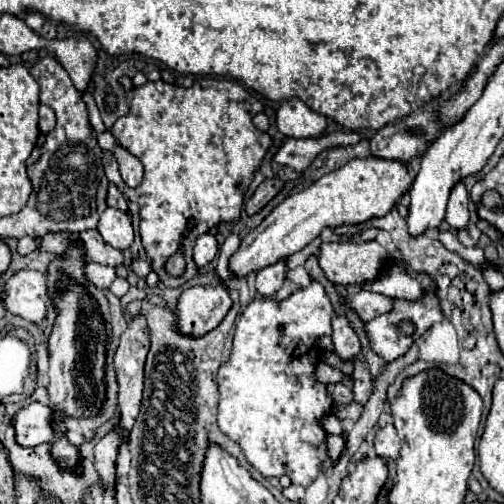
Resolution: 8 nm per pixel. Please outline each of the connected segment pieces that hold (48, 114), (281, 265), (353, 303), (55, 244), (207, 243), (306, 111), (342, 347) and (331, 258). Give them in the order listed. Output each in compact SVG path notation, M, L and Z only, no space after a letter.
M39 106L39 128L41 130L51 130L55 126L55 114L49 106Z
M279 260L263 270L257 272L257 282L255 288L261 296L273 296L285 282L285 272L287 272L287 264L285 260Z
M359 290L357 294L347 296L347 304L361 316L363 322L369 322L369 320L393 310L391 298L385 298L385 294L377 294L371 290Z
M45 234L41 250L53 252L53 254L63 254L67 248L67 240L69 240L69 234Z
M203 234L203 236L197 238L197 242L193 246L193 260L199 268L203 268L217 256L217 252L219 252L219 246L217 246L215 236Z
M291 98L277 110L277 128L291 138L317 138L327 128L327 118L313 112L299 98Z
M335 316L333 318L333 336L331 336L333 344L335 344L335 354L341 356L343 360L347 358L355 358L361 352L361 344L359 344L359 336L355 334L355 330L349 324L347 316Z
M331 242L319 248L319 264L325 276L333 284L343 286L361 286L365 282L373 282L377 274L381 274L381 266L385 266L385 258L397 258L403 266L401 252L389 252L383 246L373 242Z

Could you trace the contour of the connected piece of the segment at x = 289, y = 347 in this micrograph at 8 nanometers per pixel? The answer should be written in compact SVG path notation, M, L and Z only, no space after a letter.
M311 280L307 288L299 288L285 300L255 298L237 322L231 356L217 374L221 394L217 422L221 432L241 446L247 462L265 478L287 474L293 484L307 488L323 470L323 462L329 458L323 418L331 414L333 400L327 386L317 380L315 372L321 352L319 340L323 336L331 336L331 316L333 308L325 288L317 280Z

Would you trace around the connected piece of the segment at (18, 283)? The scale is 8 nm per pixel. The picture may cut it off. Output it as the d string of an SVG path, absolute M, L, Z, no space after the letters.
M19 270L11 274L5 284L5 310L29 322L41 322L49 306L45 276L37 270Z

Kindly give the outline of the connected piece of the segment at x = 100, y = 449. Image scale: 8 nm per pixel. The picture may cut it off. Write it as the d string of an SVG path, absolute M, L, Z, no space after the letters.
M109 432L95 446L95 466L97 466L101 480L107 488L115 486L115 460L117 460L121 442L123 442L123 434Z

